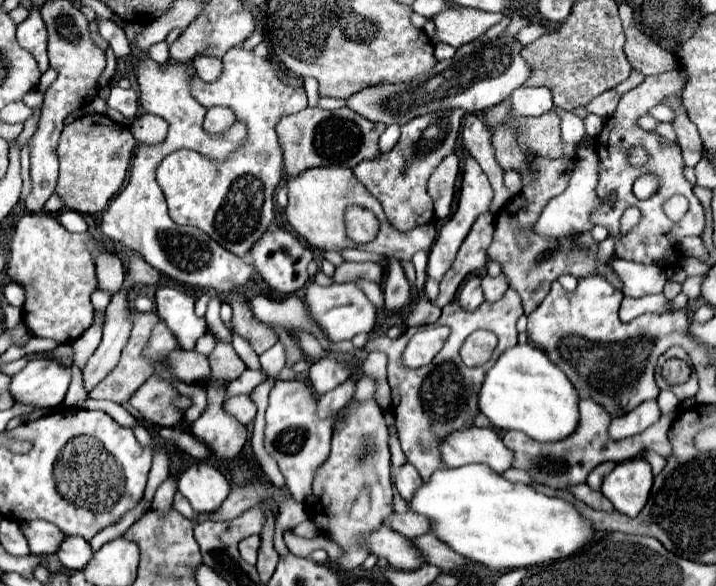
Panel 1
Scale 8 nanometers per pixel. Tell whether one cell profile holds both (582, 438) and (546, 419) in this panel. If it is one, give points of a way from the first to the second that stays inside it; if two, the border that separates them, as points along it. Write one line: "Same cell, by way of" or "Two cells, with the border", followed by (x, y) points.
Two cells, with the border (503, 432), (510, 430), (522, 431), (535, 439), (535, 441), (540, 442), (565, 440), (575, 433), (579, 426), (580, 400)

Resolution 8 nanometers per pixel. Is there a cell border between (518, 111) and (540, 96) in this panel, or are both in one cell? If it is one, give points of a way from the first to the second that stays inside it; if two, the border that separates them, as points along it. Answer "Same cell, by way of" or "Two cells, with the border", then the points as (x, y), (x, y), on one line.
Same cell, by way of (528, 102)

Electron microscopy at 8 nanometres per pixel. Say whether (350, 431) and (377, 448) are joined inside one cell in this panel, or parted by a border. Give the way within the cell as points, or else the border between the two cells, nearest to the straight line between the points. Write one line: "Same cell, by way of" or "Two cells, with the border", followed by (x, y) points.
Same cell, by way of (362, 441)

